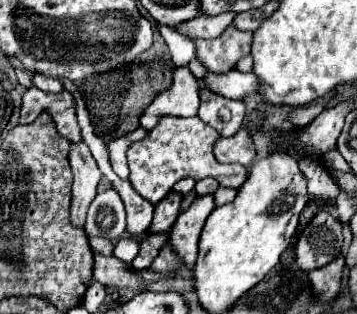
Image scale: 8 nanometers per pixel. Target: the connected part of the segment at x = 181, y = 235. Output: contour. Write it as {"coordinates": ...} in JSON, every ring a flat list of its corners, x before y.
{"coordinates":[[210,194,200,196,192,202,192,206,186,212,178,216,176,224,170,230,168,244,172,246,172,250,176,250,186,268,192,268,196,264,200,232,212,210,214,210,214,198]]}

